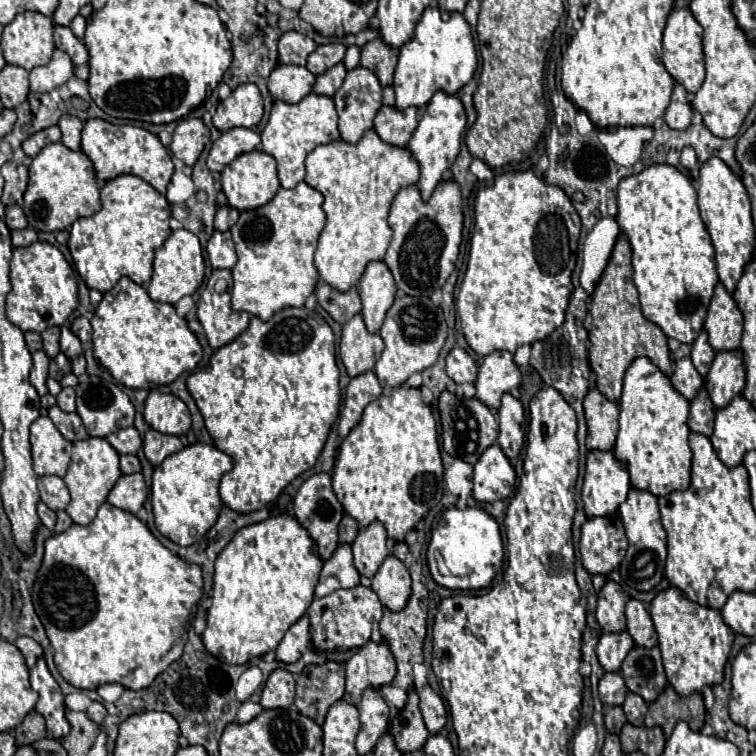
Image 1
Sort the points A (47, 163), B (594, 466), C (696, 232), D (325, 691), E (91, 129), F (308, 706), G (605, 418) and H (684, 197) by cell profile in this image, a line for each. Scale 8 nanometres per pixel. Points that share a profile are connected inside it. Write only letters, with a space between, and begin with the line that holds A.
A
B
C H
D F
E
G

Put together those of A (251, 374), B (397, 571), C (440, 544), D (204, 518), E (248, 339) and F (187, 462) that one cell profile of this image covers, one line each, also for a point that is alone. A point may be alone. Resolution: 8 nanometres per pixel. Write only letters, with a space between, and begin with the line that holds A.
A E
B
C
D F

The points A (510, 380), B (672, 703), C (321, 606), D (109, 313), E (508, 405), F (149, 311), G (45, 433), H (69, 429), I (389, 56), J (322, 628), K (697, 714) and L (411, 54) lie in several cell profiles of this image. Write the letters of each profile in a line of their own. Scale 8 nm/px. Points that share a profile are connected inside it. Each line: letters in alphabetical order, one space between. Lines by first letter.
A
B K
C J
D F
E
G
H
I
L

